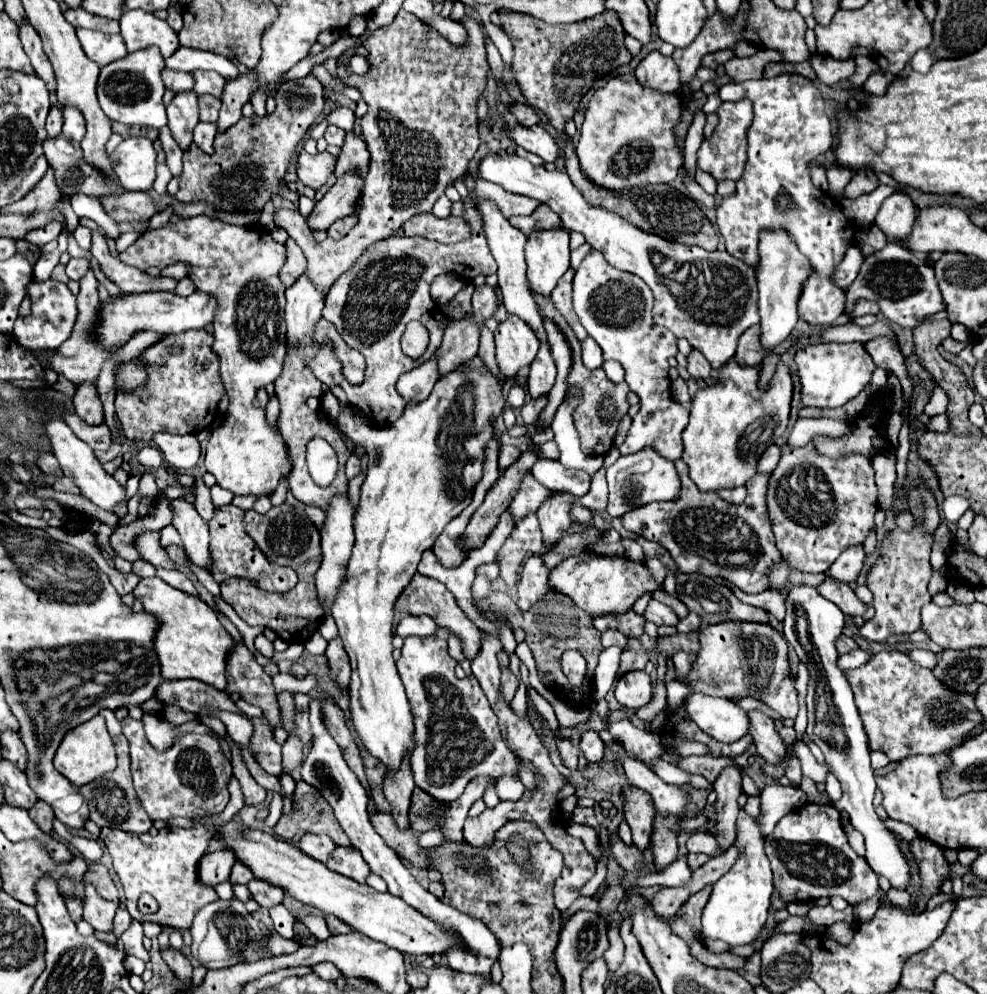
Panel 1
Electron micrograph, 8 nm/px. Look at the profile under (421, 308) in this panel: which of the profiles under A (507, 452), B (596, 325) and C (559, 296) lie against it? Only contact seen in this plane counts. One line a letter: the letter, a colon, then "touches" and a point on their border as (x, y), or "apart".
A: apart
B: apart
C: apart

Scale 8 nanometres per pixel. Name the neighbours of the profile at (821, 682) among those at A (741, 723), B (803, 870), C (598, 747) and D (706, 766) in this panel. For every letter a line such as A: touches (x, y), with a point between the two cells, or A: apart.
A: apart
B: touches (870, 866)
C: apart
D: apart

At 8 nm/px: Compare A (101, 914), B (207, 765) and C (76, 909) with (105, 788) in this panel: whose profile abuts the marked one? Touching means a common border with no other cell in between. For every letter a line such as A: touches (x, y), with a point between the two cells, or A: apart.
A: apart
B: touches (131, 773)
C: apart

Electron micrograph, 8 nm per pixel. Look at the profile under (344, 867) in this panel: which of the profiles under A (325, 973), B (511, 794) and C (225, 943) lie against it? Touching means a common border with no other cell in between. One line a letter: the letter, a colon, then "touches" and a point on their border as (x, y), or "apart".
A: apart
B: apart
C: apart

